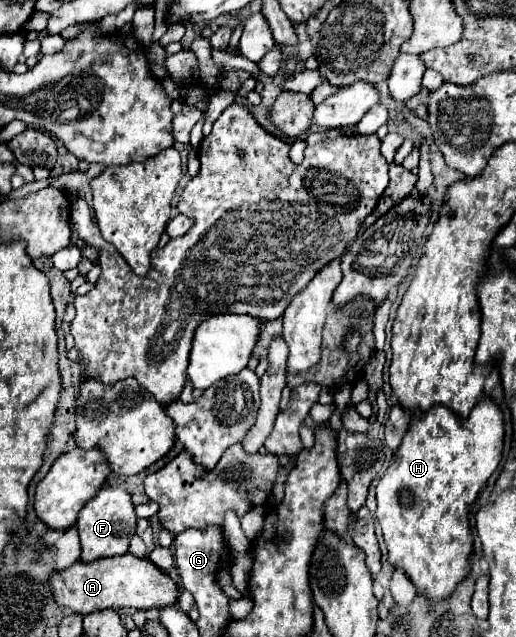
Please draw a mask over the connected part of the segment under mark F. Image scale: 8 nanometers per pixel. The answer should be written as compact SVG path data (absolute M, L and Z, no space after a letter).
M102 487L100 493L90 499L84 509L78 515L76 521L78 533L80 533L80 543L82 543L82 563L92 563L102 557L114 557L114 555L124 555L128 553L128 543L132 535L136 533L136 515L134 515L134 505L130 495L126 493L124 487Z

